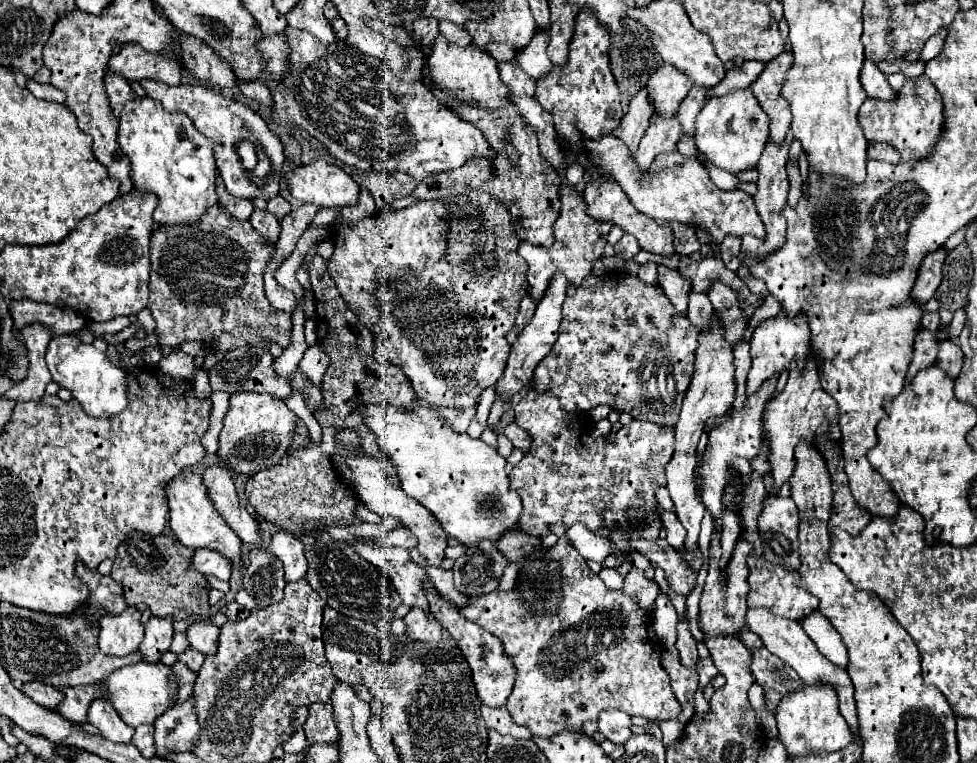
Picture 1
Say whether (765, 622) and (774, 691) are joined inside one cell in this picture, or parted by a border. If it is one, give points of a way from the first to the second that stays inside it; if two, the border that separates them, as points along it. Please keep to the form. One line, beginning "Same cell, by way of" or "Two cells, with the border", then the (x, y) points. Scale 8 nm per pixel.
Two cells, with the border (763, 647), (767, 648), (776, 658), (780, 658), (782, 662), (791, 666), (800, 676), (803, 685)

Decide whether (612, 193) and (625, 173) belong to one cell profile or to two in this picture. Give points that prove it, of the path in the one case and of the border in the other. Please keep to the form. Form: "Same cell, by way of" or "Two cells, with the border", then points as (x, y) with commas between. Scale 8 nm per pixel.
Two cells, with the border (602, 174), (612, 177), (613, 181), (620, 185), (620, 188), (624, 190), (626, 196), (630, 199), (630, 202), (640, 212), (661, 223), (670, 222)

